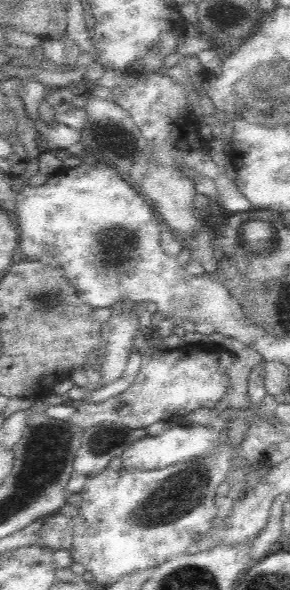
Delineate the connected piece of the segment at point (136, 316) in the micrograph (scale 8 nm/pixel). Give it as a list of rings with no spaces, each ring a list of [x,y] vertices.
[[[116,301],[111,307],[108,335],[103,346],[104,359],[101,364],[101,385],[117,381],[125,376],[124,369],[129,354],[135,350],[133,337],[139,328],[141,310],[135,302]]]

